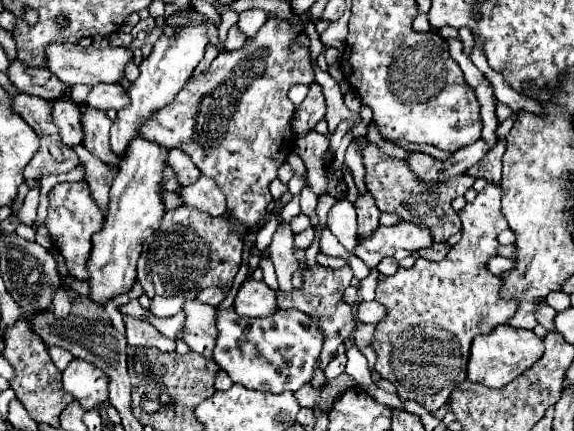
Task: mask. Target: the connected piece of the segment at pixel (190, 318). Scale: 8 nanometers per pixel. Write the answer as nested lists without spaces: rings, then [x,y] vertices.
[[[195,299],[195,301],[187,301],[183,311],[185,311],[187,321],[185,321],[183,331],[177,333],[177,339],[185,341],[191,351],[203,353],[207,359],[211,359],[215,337],[217,337],[215,307],[203,305],[201,301]]]

